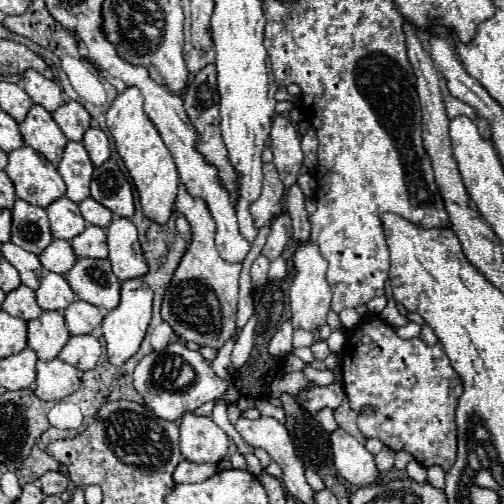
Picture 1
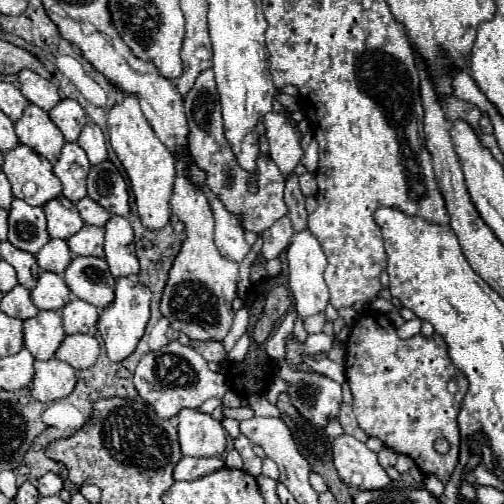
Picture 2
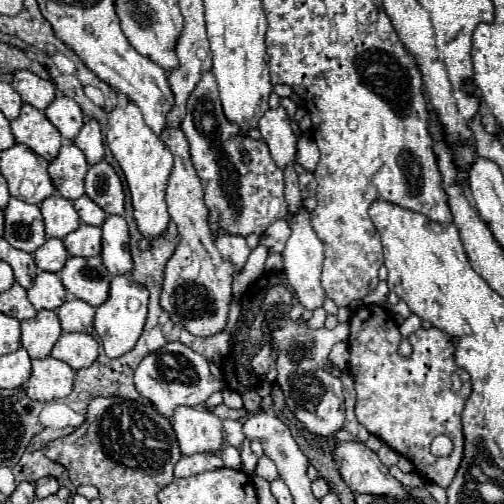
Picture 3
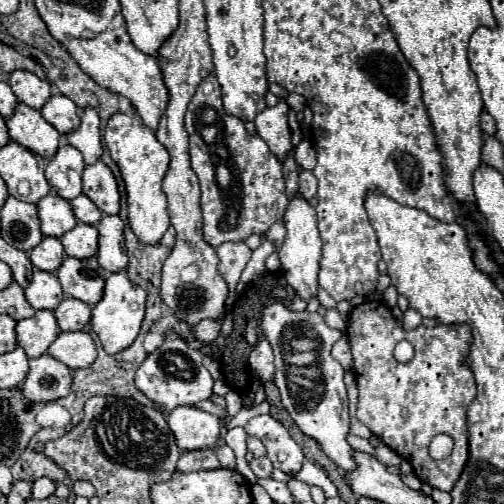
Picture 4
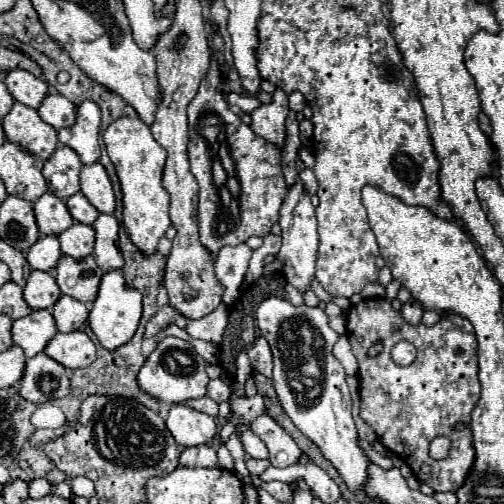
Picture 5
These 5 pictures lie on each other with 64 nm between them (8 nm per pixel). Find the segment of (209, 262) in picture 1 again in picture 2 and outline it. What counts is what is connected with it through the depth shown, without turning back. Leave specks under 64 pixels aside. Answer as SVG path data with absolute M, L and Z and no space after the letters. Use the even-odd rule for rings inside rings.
M180 150L176 154L176 180L170 198L172 214L184 224L184 242L176 254L168 282L164 288L160 312L168 318L170 326L184 332L194 340L224 340L232 326L232 300L236 298L238 264L220 256L214 244L214 216L204 196L204 190L192 184L190 176L190 154Z

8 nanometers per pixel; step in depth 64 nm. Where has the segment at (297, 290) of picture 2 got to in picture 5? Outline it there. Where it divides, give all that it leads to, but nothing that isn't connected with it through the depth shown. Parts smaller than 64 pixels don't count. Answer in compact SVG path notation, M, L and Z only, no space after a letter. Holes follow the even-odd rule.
M298 180L296 184L292 184L288 188L288 194L286 194L282 208L280 208L278 224L282 228L282 248L276 258L284 264L286 280L294 288L304 292L304 290L308 290L310 280L314 278L314 262L316 262L316 252L318 252L318 232L316 232L314 206L310 202L310 194L304 190L302 180Z

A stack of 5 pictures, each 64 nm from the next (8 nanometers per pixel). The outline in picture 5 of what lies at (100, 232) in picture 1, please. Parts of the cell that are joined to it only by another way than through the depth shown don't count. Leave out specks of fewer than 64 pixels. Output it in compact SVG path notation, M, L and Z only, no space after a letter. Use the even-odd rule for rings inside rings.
M74 222L68 230L64 230L58 236L58 242L62 246L62 254L72 258L84 258L92 254L94 244L94 228L88 224Z

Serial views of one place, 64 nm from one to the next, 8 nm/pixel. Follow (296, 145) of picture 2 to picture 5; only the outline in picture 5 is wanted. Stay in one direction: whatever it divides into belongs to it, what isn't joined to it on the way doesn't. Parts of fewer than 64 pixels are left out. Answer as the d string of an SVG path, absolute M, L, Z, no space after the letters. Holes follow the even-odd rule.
M276 88L272 92L270 104L260 104L256 110L252 110L250 128L258 136L262 136L268 142L276 144L278 148L282 148L282 144L284 144L284 120L288 116L288 110L290 110L288 108L288 96L284 94L282 88Z

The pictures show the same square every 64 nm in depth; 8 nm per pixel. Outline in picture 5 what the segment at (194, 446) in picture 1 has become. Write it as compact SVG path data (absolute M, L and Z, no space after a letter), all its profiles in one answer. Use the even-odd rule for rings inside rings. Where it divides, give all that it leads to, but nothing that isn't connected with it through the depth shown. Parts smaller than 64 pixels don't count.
M174 404L170 408L166 426L174 440L184 448L208 444L216 434L216 422L212 416L182 404Z

